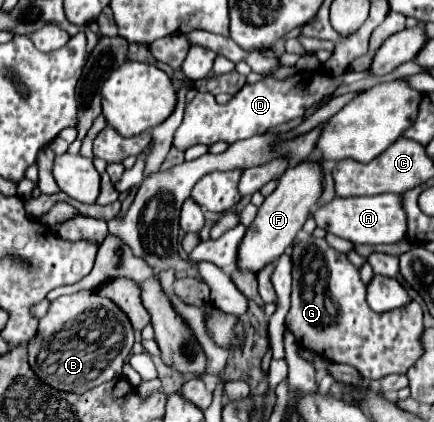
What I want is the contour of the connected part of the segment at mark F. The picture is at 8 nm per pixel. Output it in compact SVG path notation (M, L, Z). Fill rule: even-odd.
M298 163L296 167L288 169L288 173L280 177L274 193L266 197L264 203L258 207L256 219L242 237L236 255L238 269L260 273L266 265L274 263L286 251L286 247L294 243L306 217L310 215L310 207L318 201L320 193L322 193L322 169L318 163Z

